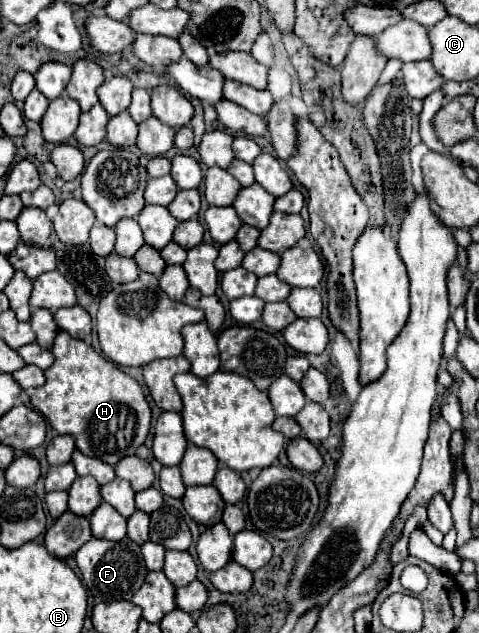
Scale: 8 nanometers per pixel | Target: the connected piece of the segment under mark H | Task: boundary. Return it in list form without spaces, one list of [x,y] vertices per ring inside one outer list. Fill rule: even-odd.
[[[63,330],[51,352],[55,362],[45,370],[45,384],[31,394],[33,408],[49,420],[57,434],[71,434],[85,456],[97,456],[115,466],[121,458],[135,454],[145,442],[151,422],[151,408],[137,380]]]

